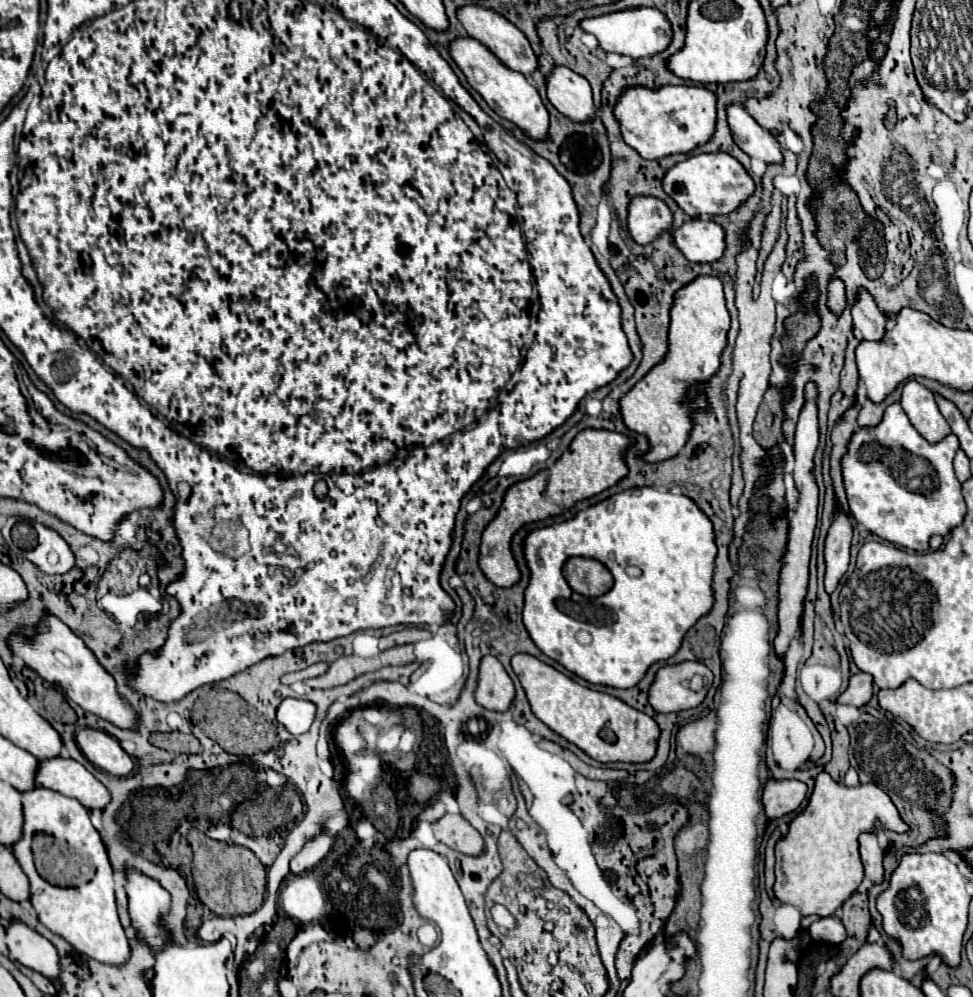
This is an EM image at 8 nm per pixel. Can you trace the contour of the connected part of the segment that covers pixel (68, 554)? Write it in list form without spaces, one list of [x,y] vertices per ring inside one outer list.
[[[33,522],[33,528],[37,530],[37,546],[29,552],[21,552],[21,556],[31,560],[47,574],[63,574],[71,570],[75,564],[75,558],[67,542],[55,530],[39,522]]]

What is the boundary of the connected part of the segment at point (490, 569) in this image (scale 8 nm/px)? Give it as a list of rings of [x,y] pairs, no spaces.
[[[585,428],[571,440],[569,448],[555,460],[551,468],[545,468],[535,476],[509,486],[497,516],[485,526],[481,534],[479,568],[483,570],[487,580],[491,580],[495,586],[513,586],[519,580],[519,570],[509,548],[511,536],[523,524],[561,514],[565,508],[571,508],[575,502],[591,498],[603,492],[605,488],[613,486],[617,480],[621,480],[627,474],[627,466],[621,454],[629,444],[631,438],[619,432]]]

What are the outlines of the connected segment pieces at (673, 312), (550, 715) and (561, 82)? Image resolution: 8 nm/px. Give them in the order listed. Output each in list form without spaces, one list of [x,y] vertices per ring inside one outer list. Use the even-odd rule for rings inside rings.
[[[699,276],[679,288],[673,294],[669,318],[665,358],[619,400],[625,426],[637,434],[643,434],[649,442],[649,450],[643,456],[645,462],[661,462],[677,454],[689,434],[689,410],[695,406],[705,406],[703,400],[685,406],[683,396],[689,384],[707,380],[719,368],[719,356],[725,348],[725,336],[729,330],[729,312],[725,308],[721,280],[715,276]]]
[[[515,654],[511,658],[511,666],[521,686],[525,688],[531,712],[553,732],[557,732],[559,736],[581,748],[593,760],[607,764],[607,762],[647,762],[649,758],[653,758],[659,730],[657,724],[647,714],[627,706],[619,698],[573,682],[569,676],[561,674],[559,670],[537,660],[531,654]],[[601,728],[613,730],[617,742],[603,742],[599,738]]]
[[[555,66],[545,78],[549,102],[567,118],[587,122],[593,118],[591,86],[585,78],[565,66]]]

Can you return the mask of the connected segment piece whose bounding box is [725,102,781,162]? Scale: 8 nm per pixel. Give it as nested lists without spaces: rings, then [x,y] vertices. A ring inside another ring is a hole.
[[[737,102],[729,104],[725,108],[727,122],[731,128],[733,142],[749,156],[755,156],[763,162],[781,162],[781,150],[779,142],[761,128],[755,118]]]

